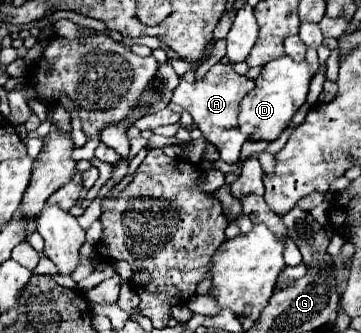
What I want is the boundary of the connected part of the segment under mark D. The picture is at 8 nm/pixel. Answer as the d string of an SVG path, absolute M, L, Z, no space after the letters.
M281 56L265 64L255 80L255 90L241 104L239 130L249 138L257 136L259 140L273 142L287 128L287 122L293 118L293 114L305 104L311 76L311 64L307 60L295 62L291 56Z

